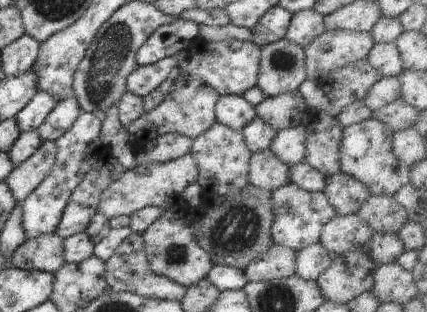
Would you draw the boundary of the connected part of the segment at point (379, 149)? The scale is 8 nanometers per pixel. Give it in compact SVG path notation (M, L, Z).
M376 118L343 127L343 138L339 152L342 173L353 176L365 184L372 195L393 197L397 190L410 184L411 168L396 158L392 152L393 134L393 130L384 126Z

